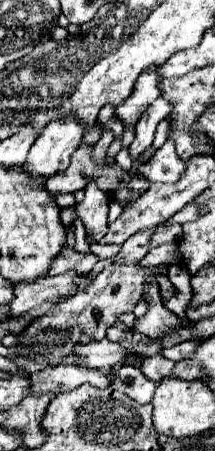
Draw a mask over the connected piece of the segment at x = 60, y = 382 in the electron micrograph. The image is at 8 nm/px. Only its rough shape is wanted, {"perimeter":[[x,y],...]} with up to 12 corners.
{"perimeter":[[117,363],[105,371],[77,365],[45,367],[29,375],[29,395],[67,393],[83,383],[105,389]]}

